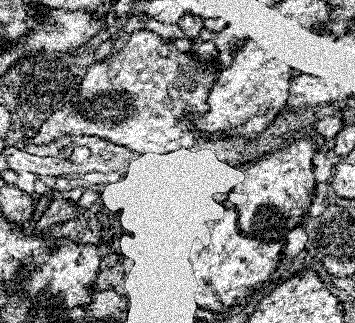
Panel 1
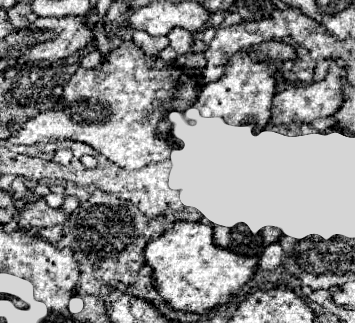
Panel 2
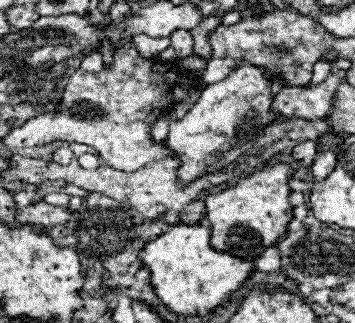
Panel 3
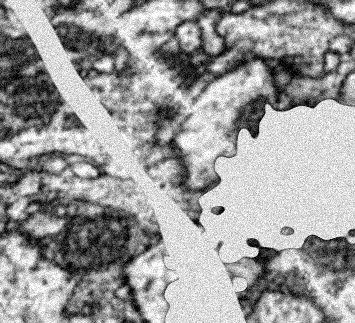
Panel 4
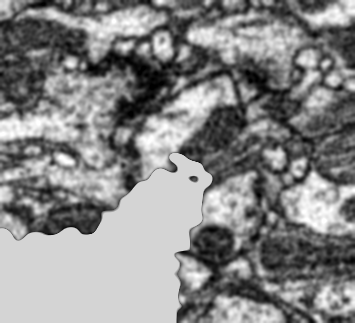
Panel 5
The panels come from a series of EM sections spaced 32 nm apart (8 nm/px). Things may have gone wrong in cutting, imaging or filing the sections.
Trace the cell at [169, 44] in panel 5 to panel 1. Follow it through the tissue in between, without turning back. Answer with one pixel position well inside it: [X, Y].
[193, 26]

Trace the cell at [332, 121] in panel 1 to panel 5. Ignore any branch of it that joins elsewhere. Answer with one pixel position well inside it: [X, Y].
[274, 156]

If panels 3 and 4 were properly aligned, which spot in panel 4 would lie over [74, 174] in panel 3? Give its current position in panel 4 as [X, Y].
[69, 183]

